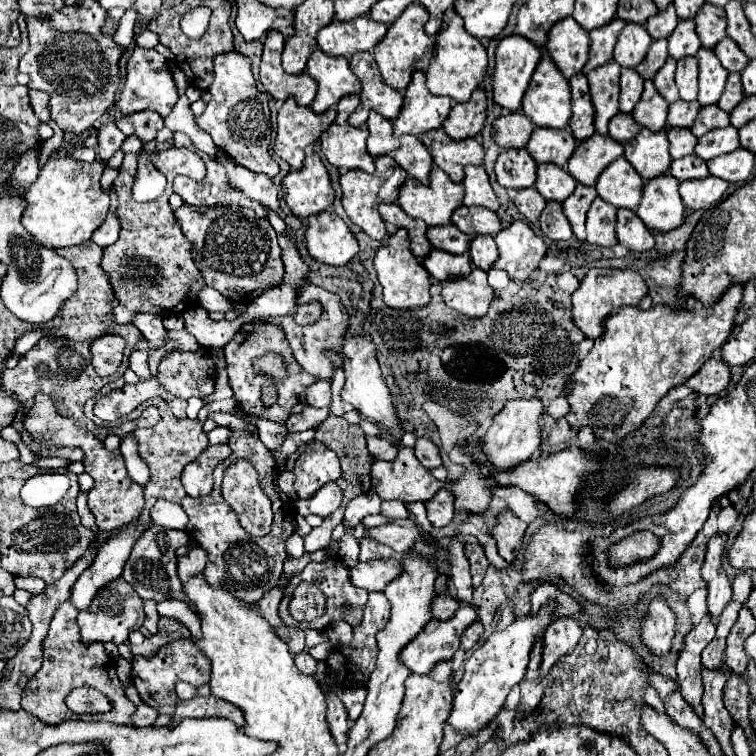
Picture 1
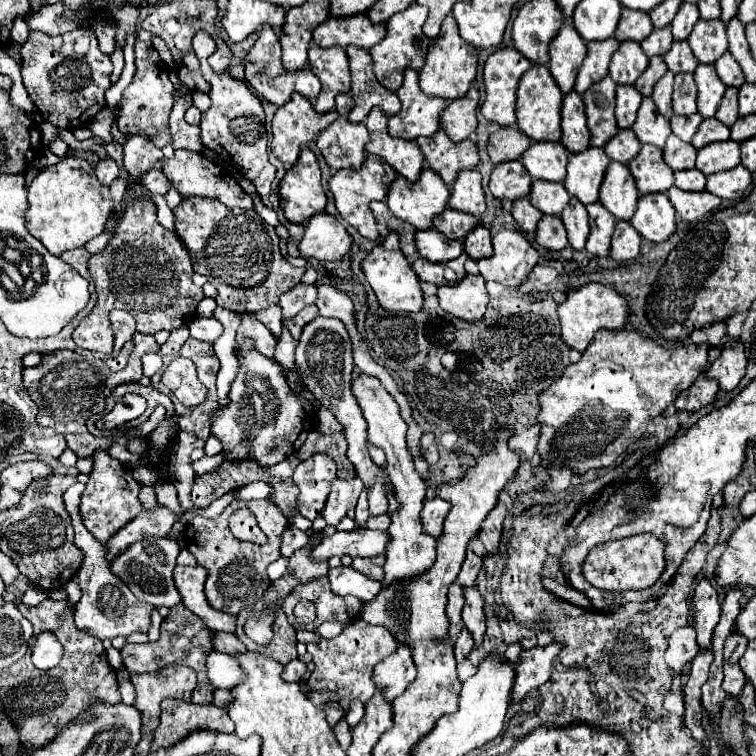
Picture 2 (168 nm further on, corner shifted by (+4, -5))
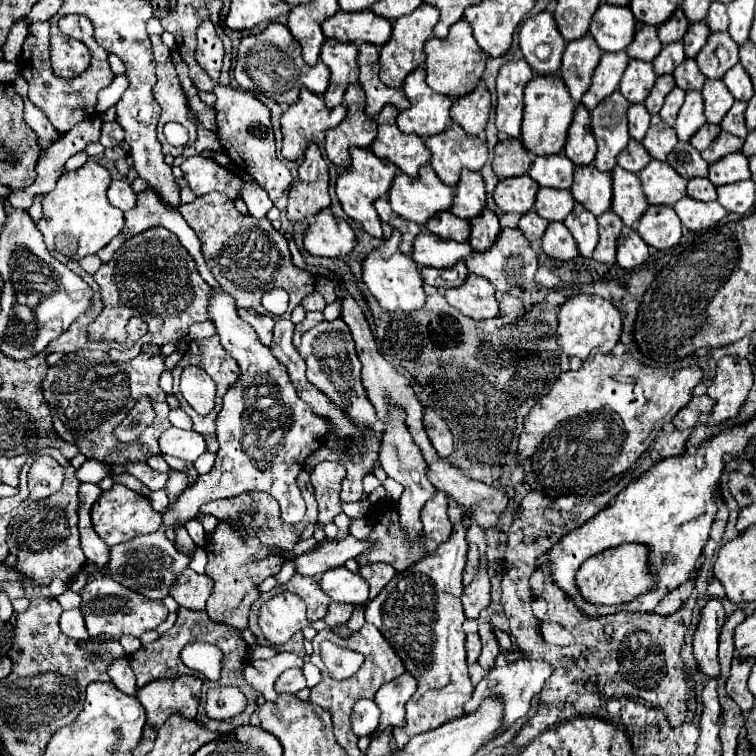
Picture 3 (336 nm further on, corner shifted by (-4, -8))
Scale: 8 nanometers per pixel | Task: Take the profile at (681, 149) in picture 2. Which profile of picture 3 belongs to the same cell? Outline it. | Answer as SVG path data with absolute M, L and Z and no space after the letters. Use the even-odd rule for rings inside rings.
M677 142L673 152L667 156L667 164L683 178L707 178L709 164L701 158L701 154L687 142Z

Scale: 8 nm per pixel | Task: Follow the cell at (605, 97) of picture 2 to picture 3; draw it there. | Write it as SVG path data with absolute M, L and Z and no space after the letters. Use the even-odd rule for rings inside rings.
M615 90L591 112L593 134L599 146L593 164L601 172L611 172L617 166L617 156L629 142L627 108L629 102L621 96L619 90Z

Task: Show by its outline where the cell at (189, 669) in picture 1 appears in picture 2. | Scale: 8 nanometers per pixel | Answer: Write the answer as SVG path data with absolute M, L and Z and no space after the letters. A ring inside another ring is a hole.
M167 665L157 673L131 673L131 683L137 691L135 707L143 715L143 735L151 735L159 725L159 703L167 697L191 701L197 679L191 667Z

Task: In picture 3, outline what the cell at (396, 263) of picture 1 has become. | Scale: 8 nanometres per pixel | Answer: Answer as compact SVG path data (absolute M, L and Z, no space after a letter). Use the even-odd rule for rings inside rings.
M393 230L389 240L383 240L383 244L375 250L369 252L369 256L363 260L363 282L367 284L369 292L377 302L381 304L383 310L393 312L393 310L419 310L425 304L425 292L423 292L423 278L419 274L419 266L411 256L405 256L399 252L399 242L401 234Z

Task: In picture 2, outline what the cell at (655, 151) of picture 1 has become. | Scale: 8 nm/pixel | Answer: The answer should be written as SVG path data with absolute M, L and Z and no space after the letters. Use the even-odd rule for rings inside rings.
M643 145L633 161L629 161L629 171L635 177L639 193L665 193L673 187L673 169L665 165L659 147Z

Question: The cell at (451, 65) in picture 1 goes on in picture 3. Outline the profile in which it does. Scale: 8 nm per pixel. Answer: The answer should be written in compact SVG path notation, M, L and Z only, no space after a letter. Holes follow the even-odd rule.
M459 20L457 24L453 24L453 28L449 30L449 36L443 38L443 40L439 40L435 36L429 38L425 42L425 54L427 54L427 60L425 60L427 84L433 90L447 94L453 100L469 94L477 86L477 82L481 80L481 76L485 72L487 54L475 42L473 30L471 30L467 20Z

